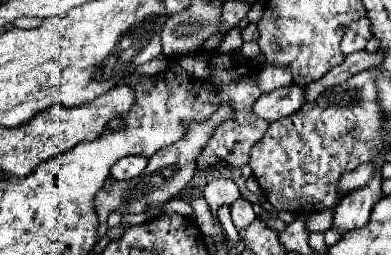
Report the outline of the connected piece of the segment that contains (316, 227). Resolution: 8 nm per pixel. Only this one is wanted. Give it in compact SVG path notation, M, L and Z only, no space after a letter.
M327 209L327 211L321 211L321 213L311 213L305 221L305 227L311 233L327 231L327 229L331 229L331 219L333 219L333 209Z

